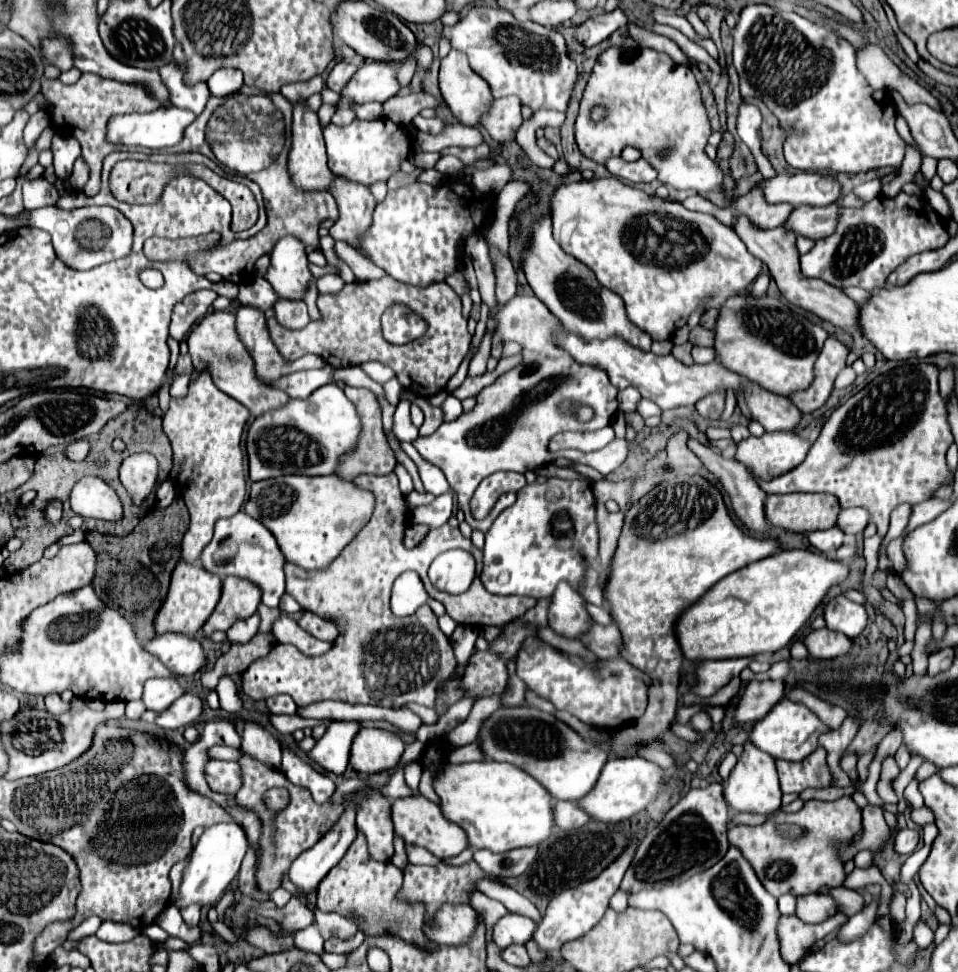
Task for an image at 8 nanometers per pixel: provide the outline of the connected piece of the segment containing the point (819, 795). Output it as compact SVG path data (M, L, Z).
M830 787L827 789L805 789L801 792L799 798L807 801L810 799L822 800L822 801L834 801L842 796L852 796L853 791L857 791L855 787Z

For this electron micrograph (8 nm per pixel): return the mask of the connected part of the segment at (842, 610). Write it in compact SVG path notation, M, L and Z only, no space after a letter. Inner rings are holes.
M837 597L825 605L825 621L829 629L855 639L867 627L867 611L847 597Z

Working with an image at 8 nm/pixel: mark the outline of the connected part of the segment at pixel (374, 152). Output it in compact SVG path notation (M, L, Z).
M375 119L375 121L359 121L339 127L339 125L327 125L323 129L325 145L327 145L327 157L329 157L329 169L335 175L343 175L351 181L359 181L363 185L371 185L375 181L387 181L393 173L399 171L399 163L409 157L411 141L401 129L401 125L395 125L391 119Z

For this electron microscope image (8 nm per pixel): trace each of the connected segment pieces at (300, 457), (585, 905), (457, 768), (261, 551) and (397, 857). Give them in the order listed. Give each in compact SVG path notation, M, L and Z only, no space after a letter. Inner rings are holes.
M327 383L313 391L307 399L291 399L285 407L277 411L269 411L253 421L247 435L247 455L249 455L249 477L251 481L281 477L281 475L333 475L337 473L341 455L353 451L357 447L357 439L361 435L361 417L357 415L357 407L345 397L343 389Z
M631 845L631 847L627 847L627 851L625 851L615 863L611 863L599 877L595 877L595 879L587 881L587 883L581 883L581 885L577 885L577 887L573 887L573 889L561 891L561 893L549 903L547 913L543 915L543 919L541 919L539 927L537 927L537 931L533 933L533 941L537 943L537 947L539 947L541 951L545 951L545 953L557 953L563 943L573 941L573 939L585 935L591 927L595 927L595 925L601 921L603 913L605 913L607 907L609 907L609 899L615 895L615 891L617 891L619 885L621 885L621 879L623 879L625 871L627 871L627 867L629 867L629 863L631 863L631 859L633 859L633 853L635 853L635 847Z
M499 761L447 763L435 779L443 815L465 829L473 849L505 853L519 847L535 847L553 833L553 797L545 787L517 765Z
M243 509L233 517L225 517L215 523L215 535L211 543L203 549L201 563L207 571L219 577L235 575L253 581L263 591L261 603L267 607L279 607L279 601L285 593L285 575L283 575L285 559L279 551L273 533L269 533L267 527L257 519L253 519L251 515L245 515Z
M394 836L393 838L394 854L390 861L399 869L404 871L408 864L407 855L405 852L405 843L401 837Z

